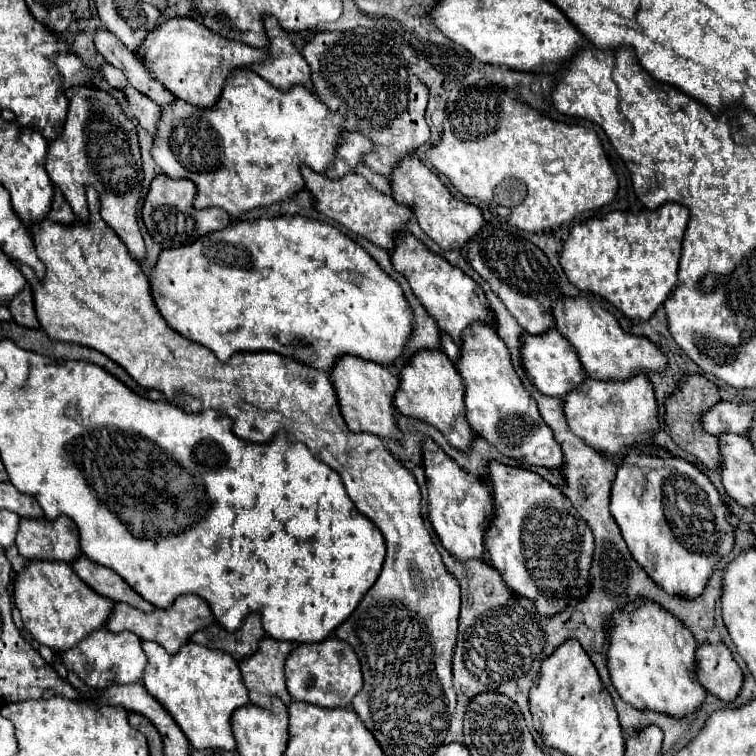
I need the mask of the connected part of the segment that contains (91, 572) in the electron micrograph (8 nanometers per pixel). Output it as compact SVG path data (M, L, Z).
M82 557L78 561L72 563L72 569L76 571L76 575L86 583L90 585L98 595L104 595L112 601L124 601L136 609L142 609L146 613L152 613L154 607L144 601L118 573L114 573L112 569L108 567L102 567L102 565L96 565L94 561L90 561L88 557Z

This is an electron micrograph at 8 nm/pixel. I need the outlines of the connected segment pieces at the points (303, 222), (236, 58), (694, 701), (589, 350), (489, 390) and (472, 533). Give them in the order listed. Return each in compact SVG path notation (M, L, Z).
M284 215L284 217L274 217L274 219L262 217L256 221L238 221L222 231L216 231L214 235L206 235L206 239L198 239L198 243L192 243L190 247L164 249L158 257L154 271L150 273L150 287L152 287L154 301L156 301L162 317L166 319L166 323L172 329L176 329L178 333L182 333L184 337L188 337L190 341L196 341L196 343L208 347L210 351L214 351L214 355L220 361L228 361L234 353L242 353L242 351L274 351L282 357L288 357L288 359L294 359L294 361L308 365L312 369L324 371L328 377L332 375L332 369L338 363L338 359L342 359L344 355L356 355L356 357L362 357L366 361L374 361L384 367L396 363L402 357L406 343L410 341L412 323L414 323L414 311L408 305L398 281L390 279L390 275L386 275L386 271L382 271L382 267L378 267L378 263L374 263L374 259L370 259L370 255L356 241L352 241L348 235L340 233L336 227L332 227L328 223L314 221L314 219L308 219L302 215Z
M188 17L168 19L162 23L162 27L154 29L150 37L146 37L146 43L142 43L142 55L146 57L144 65L156 75L160 83L166 83L166 87L178 99L206 109L218 103L222 87L234 69L250 67L252 63L264 63L268 59L266 51L226 39L220 33L210 31L206 25L198 23L198 19Z
M638 599L638 603L630 603L630 607L624 607L624 611L616 611L612 619L612 629L608 635L608 669L612 683L620 697L632 707L682 719L698 711L706 699L706 689L696 679L696 647L696 639L684 623L674 619L668 611L662 611L662 607L658 607L656 603L650 603L648 599Z
M562 299L562 303L554 303L554 319L558 319L556 329L572 343L584 371L592 379L626 381L640 373L664 373L668 367L668 357L660 347L646 337L622 331L610 311L588 303L586 299Z
M470 327L462 335L462 357L458 361L458 371L466 387L466 419L476 435L484 437L502 455L520 459L528 465L542 465L550 471L564 469L564 453L556 443L550 427L544 423L534 397L522 385L518 373L512 367L508 347L496 335L492 327Z
M424 439L424 471L428 483L428 517L444 549L460 563L484 559L484 535L494 515L490 487L458 467L432 439Z

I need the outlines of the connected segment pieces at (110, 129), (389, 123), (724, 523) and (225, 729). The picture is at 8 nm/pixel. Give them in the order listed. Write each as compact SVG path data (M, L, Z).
M76 87L68 91L70 107L66 127L56 143L50 143L46 171L62 189L68 205L80 223L88 223L86 187L94 187L100 197L100 215L124 241L130 255L140 263L146 259L146 245L138 227L138 203L142 197L142 159L134 121L118 101L102 87Z
M362 27L352 31L318 31L314 39L306 43L302 55L306 55L306 61L310 63L314 89L320 101L332 113L340 113L346 119L346 131L358 131L370 137L370 141L374 143L374 153L366 155L364 159L364 163L374 173L390 177L402 157L416 153L418 147L422 147L430 139L430 127L426 123L426 105L430 89L410 71L400 49L396 49L394 41L384 33Z
M646 453L626 455L612 483L610 511L622 529L622 537L632 557L658 587L676 597L700 597L716 563L734 549L734 527L730 525L730 511L726 503L704 473L680 457L654 457Z
M144 641L142 645L148 655L146 677L142 677L142 683L148 693L156 697L166 711L170 711L190 745L194 749L234 751L236 741L230 719L236 709L250 703L250 697L232 655L196 643L186 643L186 647L182 647L176 655L166 653L164 647L152 641Z

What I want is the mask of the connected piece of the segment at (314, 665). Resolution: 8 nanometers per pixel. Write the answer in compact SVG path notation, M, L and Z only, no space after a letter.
M336 637L318 643L302 643L294 647L286 661L286 685L294 701L322 707L350 707L352 699L362 689L362 671L354 649Z

